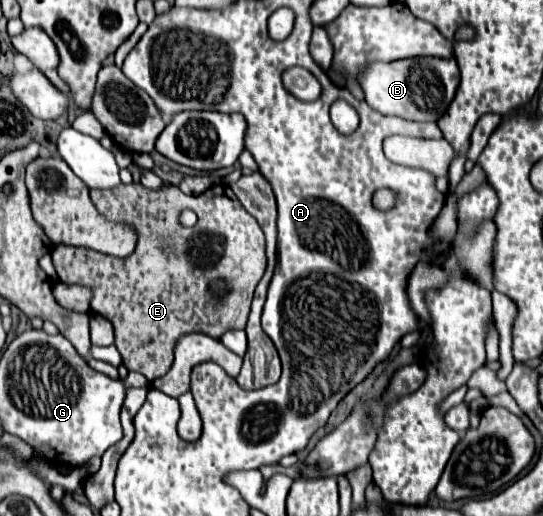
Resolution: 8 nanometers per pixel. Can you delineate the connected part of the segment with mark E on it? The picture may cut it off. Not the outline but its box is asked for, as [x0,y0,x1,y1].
[51,182,267,382]

